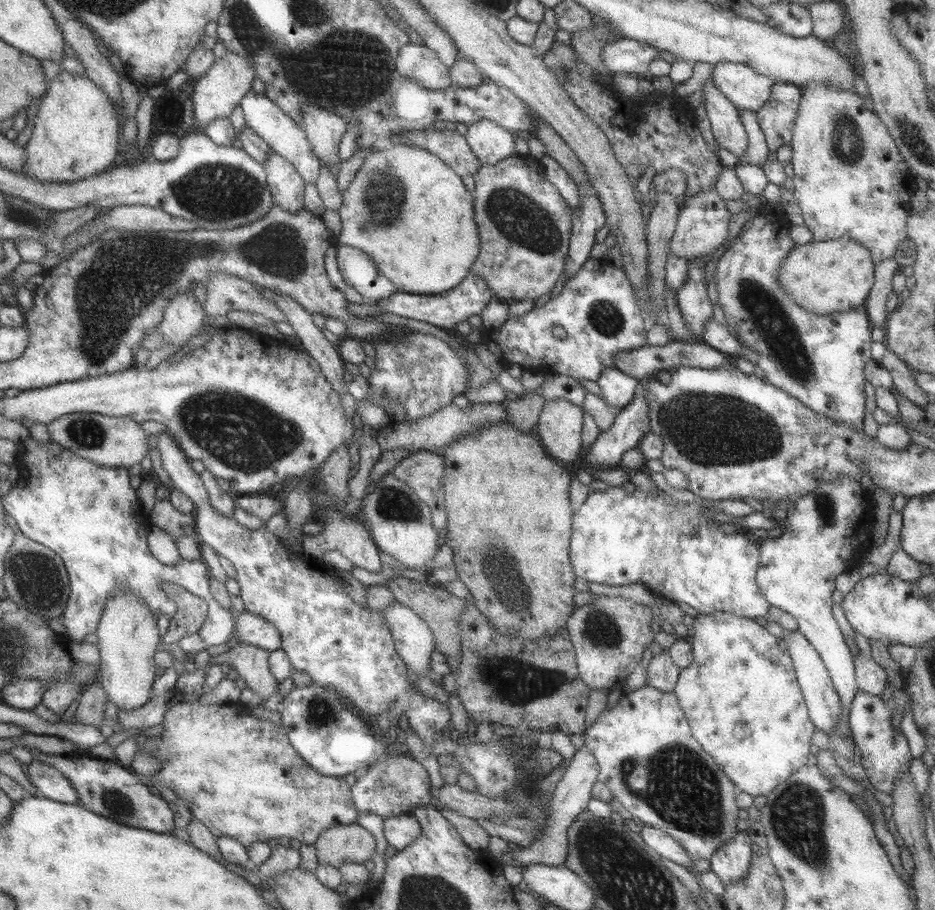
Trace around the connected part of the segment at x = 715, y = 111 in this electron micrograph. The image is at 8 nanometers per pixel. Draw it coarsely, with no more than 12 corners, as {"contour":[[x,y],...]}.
{"contour":[[714,87],[701,90],[714,141],[739,160],[748,136],[738,108]]}

